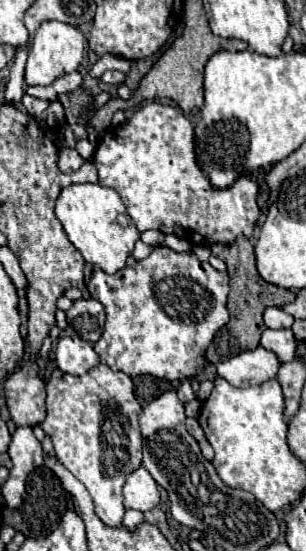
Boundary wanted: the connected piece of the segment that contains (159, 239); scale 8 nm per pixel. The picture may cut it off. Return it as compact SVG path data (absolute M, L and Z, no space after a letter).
M148 230L141 233L140 239L148 245L158 246L164 241L164 234L156 230Z

